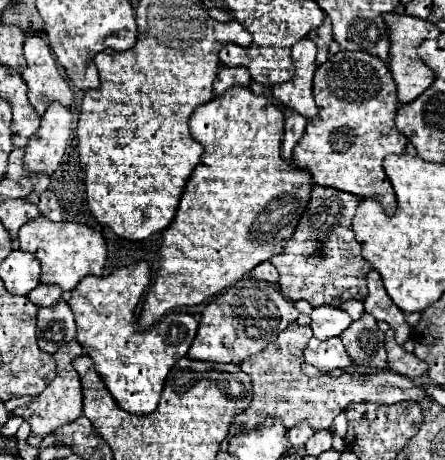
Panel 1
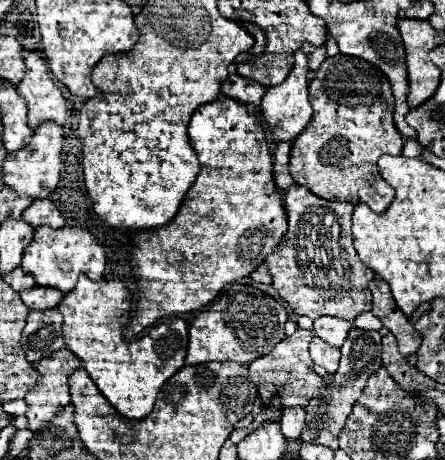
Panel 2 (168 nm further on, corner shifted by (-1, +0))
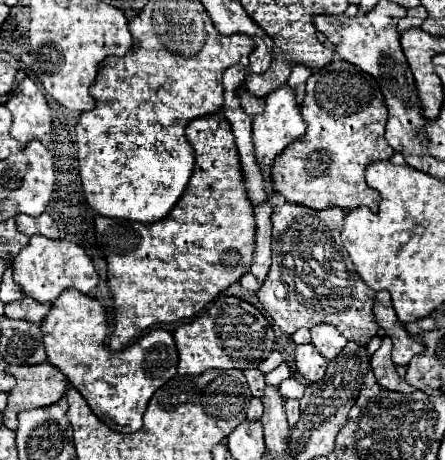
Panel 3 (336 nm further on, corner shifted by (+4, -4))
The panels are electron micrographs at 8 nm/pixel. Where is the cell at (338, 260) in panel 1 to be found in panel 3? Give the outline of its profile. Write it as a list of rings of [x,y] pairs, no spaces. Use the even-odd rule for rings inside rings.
[[[284,202],[272,214],[272,266],[258,300],[284,334],[316,324],[332,324],[346,340],[368,346],[378,324],[372,314],[376,292],[356,274],[340,240],[342,210],[306,210]]]

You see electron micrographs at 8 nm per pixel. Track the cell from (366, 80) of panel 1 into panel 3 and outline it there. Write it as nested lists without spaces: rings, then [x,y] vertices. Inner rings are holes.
[[[334,60],[322,70],[314,70],[306,80],[306,96],[300,106],[300,114],[306,124],[306,134],[298,138],[298,142],[294,142],[290,150],[284,150],[274,160],[272,166],[274,192],[284,196],[286,202],[300,204],[312,210],[340,206],[344,212],[350,212],[358,206],[366,206],[372,212],[376,212],[380,204],[380,194],[366,184],[364,166],[368,166],[374,160],[388,160],[394,154],[390,144],[384,140],[384,124],[388,120],[388,110],[376,80],[370,74],[362,72],[360,68],[352,66],[350,62]]]

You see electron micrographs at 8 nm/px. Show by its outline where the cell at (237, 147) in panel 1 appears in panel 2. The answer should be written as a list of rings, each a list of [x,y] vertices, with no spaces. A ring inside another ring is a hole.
[[[221,96],[195,110],[189,122],[189,140],[201,160],[201,172],[189,188],[177,216],[167,226],[131,232],[135,238],[131,262],[133,274],[139,278],[141,294],[137,312],[125,328],[127,338],[139,336],[145,328],[165,316],[201,310],[217,296],[219,290],[223,290],[225,284],[237,282],[261,266],[287,232],[283,192],[273,180],[273,156],[269,152],[267,132],[263,130],[257,114],[249,112],[243,102]]]

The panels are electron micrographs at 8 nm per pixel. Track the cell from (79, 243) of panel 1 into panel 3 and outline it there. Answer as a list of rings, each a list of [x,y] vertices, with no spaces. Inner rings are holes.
[[[32,236],[28,246],[16,256],[12,270],[14,282],[20,286],[22,294],[36,302],[54,302],[66,288],[76,288],[82,294],[90,294],[90,290],[98,284],[98,274],[88,254],[78,244],[68,240]]]

